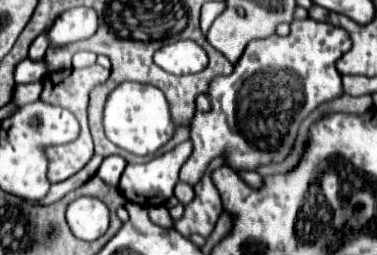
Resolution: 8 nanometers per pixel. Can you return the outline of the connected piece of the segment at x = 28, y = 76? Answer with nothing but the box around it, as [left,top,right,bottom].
[16,60,46,84]

